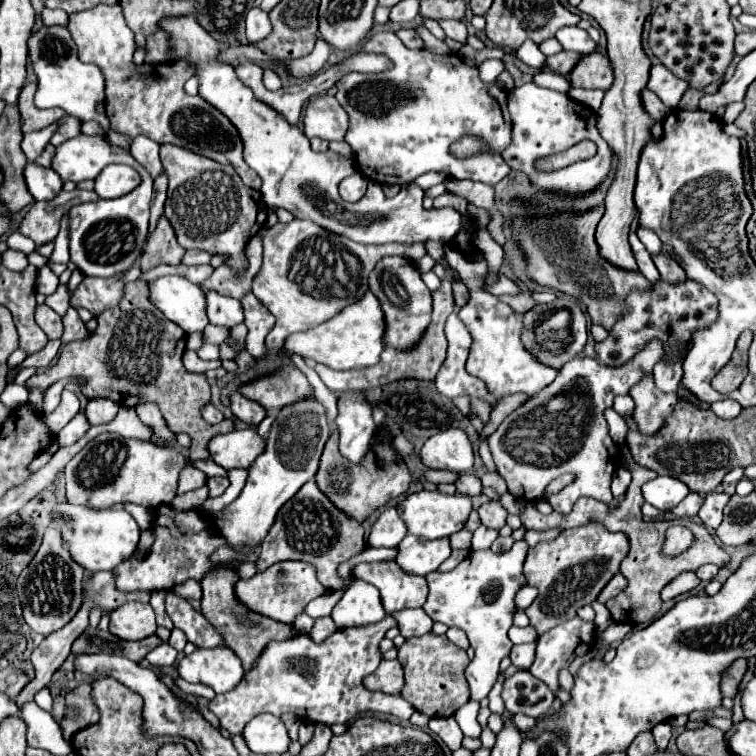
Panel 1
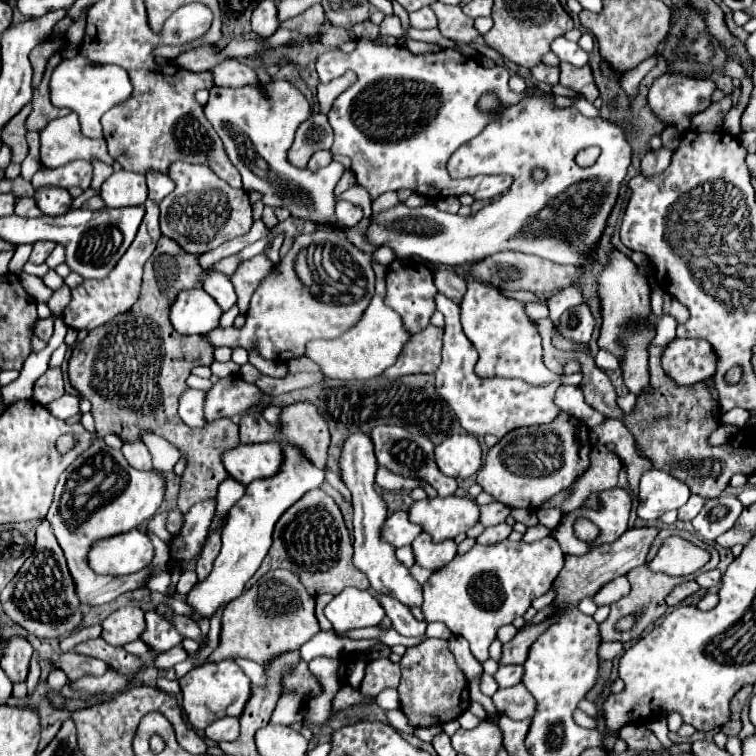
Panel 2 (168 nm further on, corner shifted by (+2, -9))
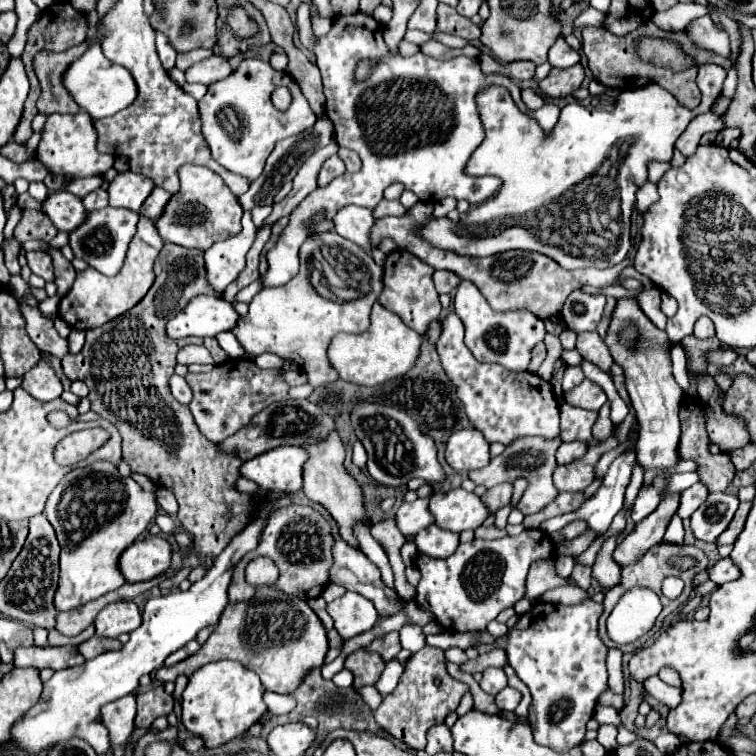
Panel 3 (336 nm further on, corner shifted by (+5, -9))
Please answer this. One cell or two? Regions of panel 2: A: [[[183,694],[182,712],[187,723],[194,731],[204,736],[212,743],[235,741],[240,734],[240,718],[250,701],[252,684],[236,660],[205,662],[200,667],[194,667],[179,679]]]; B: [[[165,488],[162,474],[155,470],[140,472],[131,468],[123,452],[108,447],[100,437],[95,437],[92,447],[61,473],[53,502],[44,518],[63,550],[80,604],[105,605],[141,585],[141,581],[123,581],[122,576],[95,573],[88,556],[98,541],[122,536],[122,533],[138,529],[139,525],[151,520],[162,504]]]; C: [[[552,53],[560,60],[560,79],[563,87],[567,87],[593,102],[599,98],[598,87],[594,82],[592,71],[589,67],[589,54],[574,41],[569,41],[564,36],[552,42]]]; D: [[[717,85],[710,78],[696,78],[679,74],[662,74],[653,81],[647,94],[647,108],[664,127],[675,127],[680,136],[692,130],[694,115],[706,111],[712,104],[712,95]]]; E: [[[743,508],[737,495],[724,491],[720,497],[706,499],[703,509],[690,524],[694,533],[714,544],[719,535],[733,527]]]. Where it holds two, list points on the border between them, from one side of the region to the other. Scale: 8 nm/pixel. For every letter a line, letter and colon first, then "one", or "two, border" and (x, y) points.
A: two, border (239, 718), (228, 715), (222, 716), (211, 722), (201, 733)
B: one
C: two, border (560, 62), (569, 62), (575, 66), (588, 64)
D: one
E: one

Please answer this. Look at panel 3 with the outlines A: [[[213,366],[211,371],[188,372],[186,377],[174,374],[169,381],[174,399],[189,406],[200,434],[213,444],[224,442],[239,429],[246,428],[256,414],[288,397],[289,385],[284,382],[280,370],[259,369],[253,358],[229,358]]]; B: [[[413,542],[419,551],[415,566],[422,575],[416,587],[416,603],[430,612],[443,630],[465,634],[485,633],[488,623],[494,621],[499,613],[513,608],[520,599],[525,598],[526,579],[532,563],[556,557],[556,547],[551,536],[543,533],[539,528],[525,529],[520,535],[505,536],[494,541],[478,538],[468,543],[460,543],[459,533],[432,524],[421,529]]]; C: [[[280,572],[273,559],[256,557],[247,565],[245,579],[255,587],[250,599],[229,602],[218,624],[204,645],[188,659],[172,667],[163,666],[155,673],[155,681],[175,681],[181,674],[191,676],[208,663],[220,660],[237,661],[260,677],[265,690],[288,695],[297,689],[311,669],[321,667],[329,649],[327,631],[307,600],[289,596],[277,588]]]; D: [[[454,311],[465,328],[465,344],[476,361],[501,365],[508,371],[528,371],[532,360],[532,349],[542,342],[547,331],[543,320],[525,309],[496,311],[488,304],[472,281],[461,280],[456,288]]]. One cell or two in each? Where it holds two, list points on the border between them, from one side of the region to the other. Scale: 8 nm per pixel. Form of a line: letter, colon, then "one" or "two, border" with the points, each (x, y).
A: two, border (185, 377), (184, 379), (192, 392), (189, 406)
B: two, border (460, 543), (455, 548), (455, 551), (447, 557), (432, 558), (422, 553), (419, 554)
C: one
D: one

